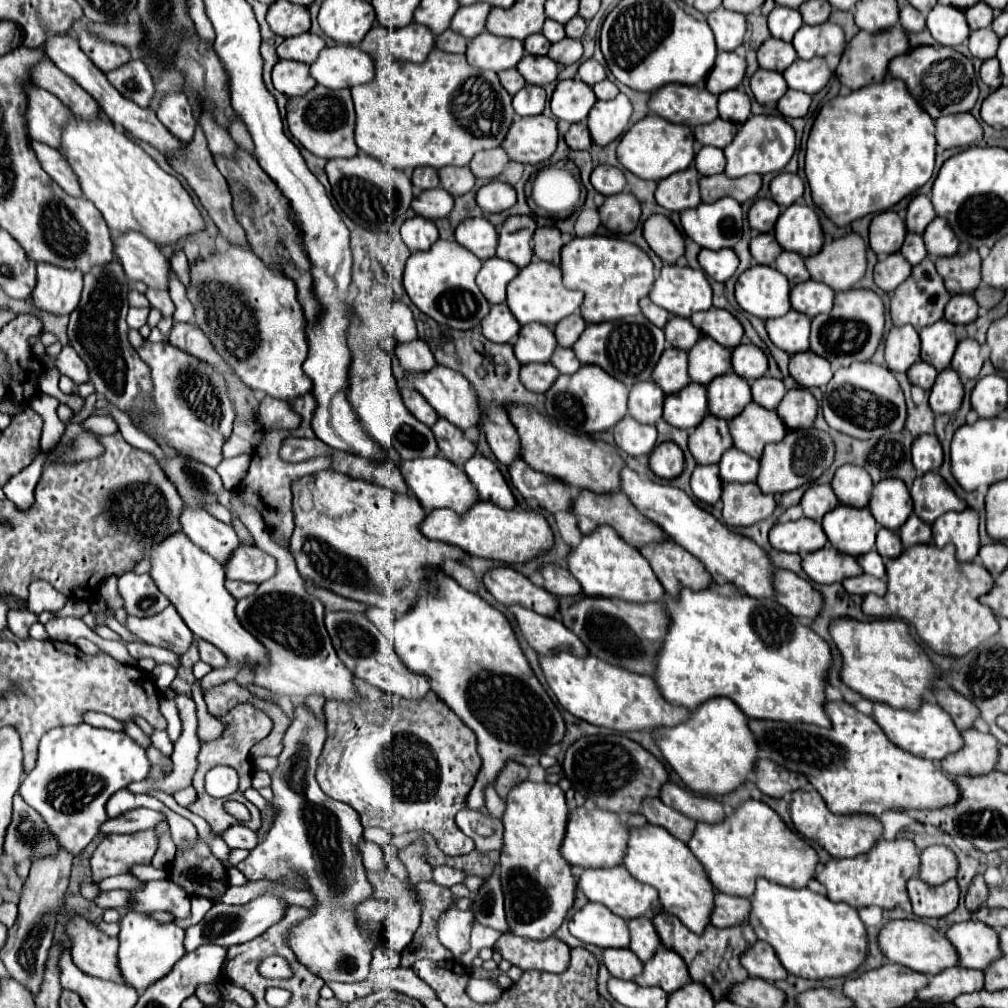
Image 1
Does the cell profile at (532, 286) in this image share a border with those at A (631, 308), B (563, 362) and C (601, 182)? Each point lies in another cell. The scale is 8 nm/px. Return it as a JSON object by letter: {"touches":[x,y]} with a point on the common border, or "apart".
{"A":{"touches":[571,289]},"B":"apart","C":"apart"}

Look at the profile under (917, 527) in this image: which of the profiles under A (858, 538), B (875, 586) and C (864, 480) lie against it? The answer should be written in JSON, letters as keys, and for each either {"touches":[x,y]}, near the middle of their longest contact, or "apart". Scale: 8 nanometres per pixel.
{"A":"apart","B":"apart","C":"apart"}

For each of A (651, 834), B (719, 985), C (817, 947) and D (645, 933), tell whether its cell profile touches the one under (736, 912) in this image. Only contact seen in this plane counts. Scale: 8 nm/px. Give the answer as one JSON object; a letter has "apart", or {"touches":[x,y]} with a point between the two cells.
{"A":{"touches":[712,907]},"B":{"touches":[727,926]},"C":{"touches":[749,910]},"D":"apart"}

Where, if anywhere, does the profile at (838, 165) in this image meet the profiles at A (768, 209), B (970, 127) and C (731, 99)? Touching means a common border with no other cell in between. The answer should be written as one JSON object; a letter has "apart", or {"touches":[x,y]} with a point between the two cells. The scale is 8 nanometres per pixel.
{"A":"apart","B":{"touches":[934,130]},"C":"apart"}

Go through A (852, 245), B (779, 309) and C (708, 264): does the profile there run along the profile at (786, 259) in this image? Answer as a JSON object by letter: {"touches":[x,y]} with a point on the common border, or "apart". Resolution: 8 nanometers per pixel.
{"A":{"touches":[806,268]},"B":{"touches":[783,275]},"C":"apart"}

